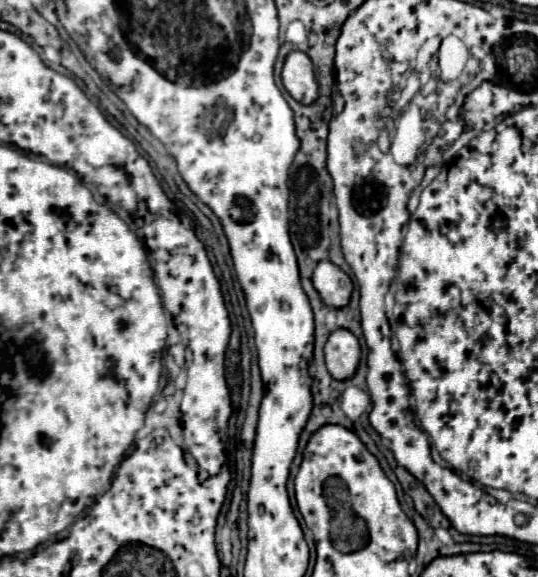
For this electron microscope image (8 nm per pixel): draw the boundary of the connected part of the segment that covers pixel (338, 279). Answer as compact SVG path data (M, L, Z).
M323 260L317 264L313 272L313 284L327 306L343 308L349 304L353 282L339 266L331 264L329 260Z

